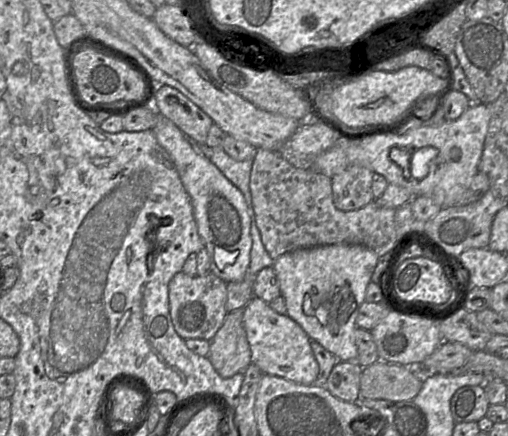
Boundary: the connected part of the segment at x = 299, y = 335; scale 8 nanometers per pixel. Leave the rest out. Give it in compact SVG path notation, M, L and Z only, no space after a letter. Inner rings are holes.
M253 296L244 308L242 322L250 346L251 363L258 366L263 374L283 377L303 385L314 384L318 377L319 365L310 346L310 337L296 321L287 314L282 315L275 312L269 303L257 296Z

